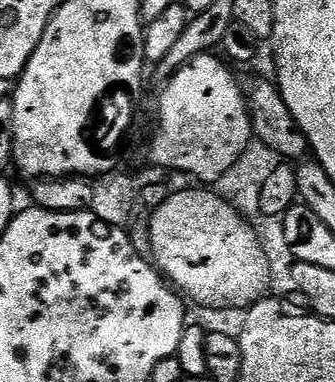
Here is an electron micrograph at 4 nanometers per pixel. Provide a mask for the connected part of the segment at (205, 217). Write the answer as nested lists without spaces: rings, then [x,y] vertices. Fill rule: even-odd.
[[[213,189],[198,190],[202,191],[176,192],[175,190],[173,193],[170,193],[167,200],[154,211],[150,219],[151,251],[154,254],[154,263],[156,264],[157,270],[161,272],[187,300],[190,298],[192,302],[199,303],[200,306],[207,307],[210,311],[245,312],[247,309],[253,307],[255,303],[259,303],[267,292],[271,290],[268,259],[265,256],[264,249],[261,247],[261,242],[258,240],[258,235],[254,227],[251,226],[250,221],[245,216],[241,215],[228,201],[222,200]]]

